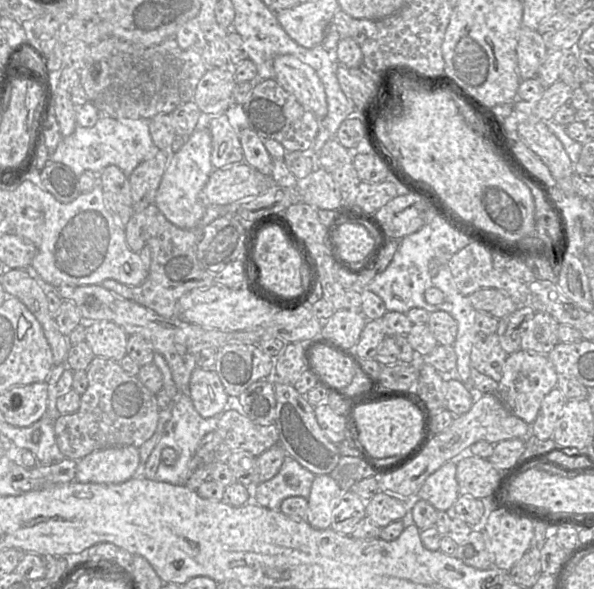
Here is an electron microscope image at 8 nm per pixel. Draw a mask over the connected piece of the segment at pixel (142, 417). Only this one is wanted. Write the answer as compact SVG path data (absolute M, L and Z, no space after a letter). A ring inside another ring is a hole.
M95 356L85 371L88 386L81 395L79 409L59 415L53 421L56 442L63 456L79 461L96 450L142 446L157 429L160 409L155 394L114 360Z

